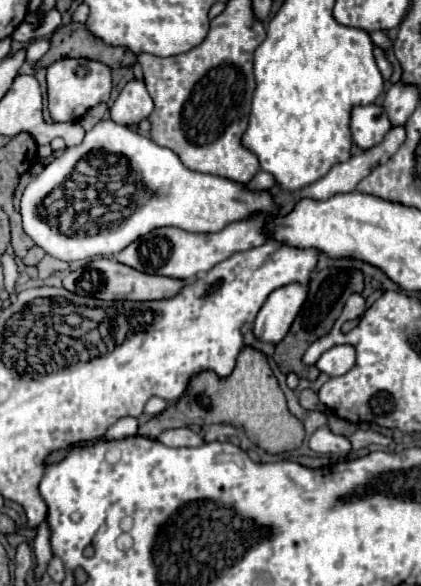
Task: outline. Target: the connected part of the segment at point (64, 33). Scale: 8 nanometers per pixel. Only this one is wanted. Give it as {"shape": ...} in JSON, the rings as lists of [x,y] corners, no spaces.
{"shape":[[[66,23],[58,27],[50,37],[48,53],[34,65],[34,69],[48,67],[54,61],[66,57],[86,57],[100,61],[108,67],[122,67],[136,63],[136,55],[130,49],[104,45],[104,41],[96,39],[82,23]]]}

